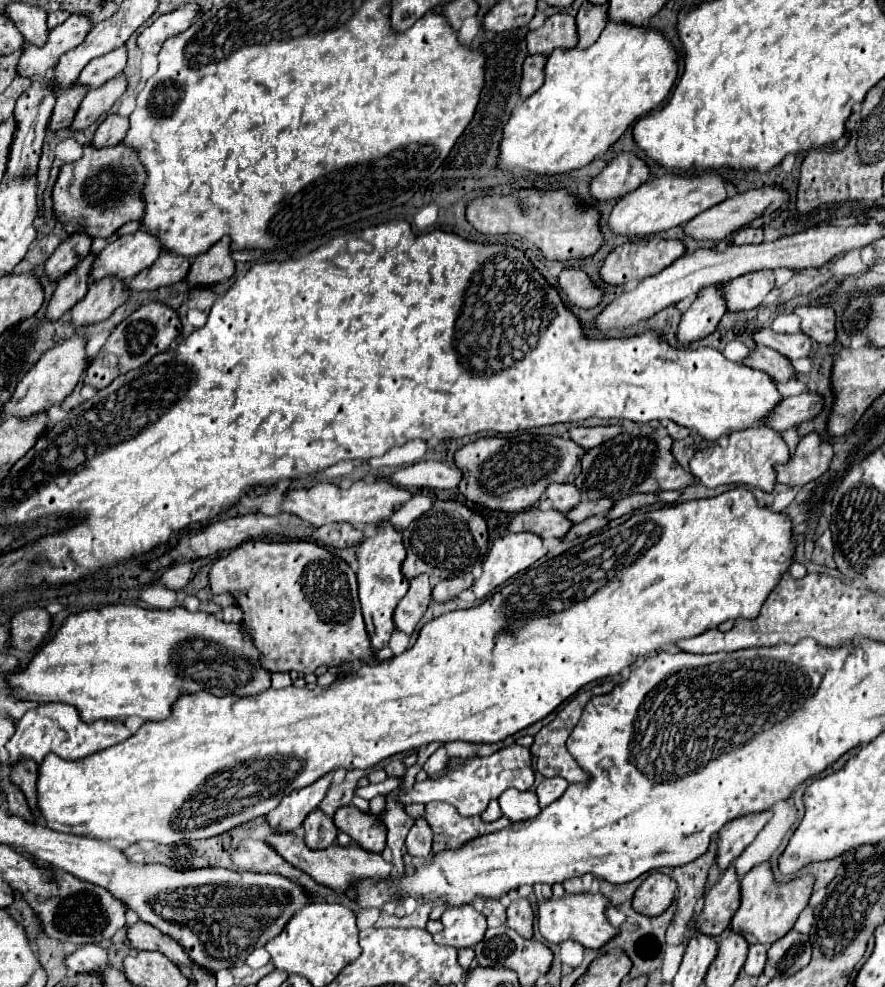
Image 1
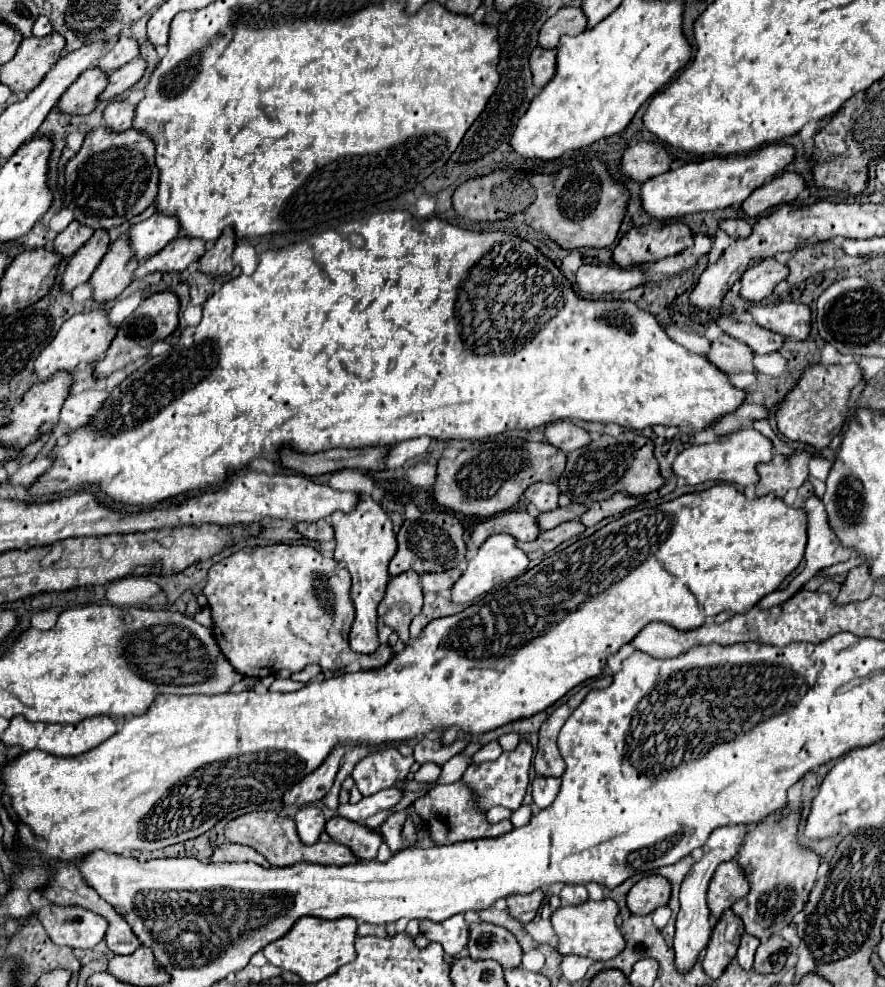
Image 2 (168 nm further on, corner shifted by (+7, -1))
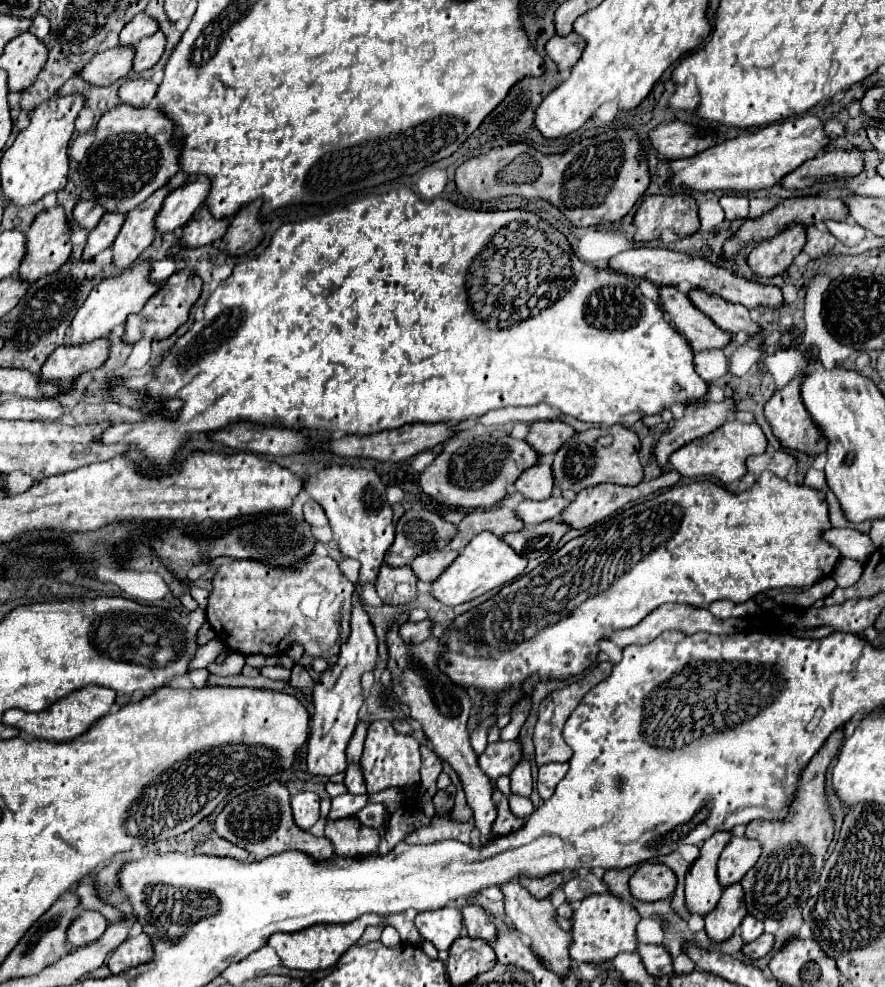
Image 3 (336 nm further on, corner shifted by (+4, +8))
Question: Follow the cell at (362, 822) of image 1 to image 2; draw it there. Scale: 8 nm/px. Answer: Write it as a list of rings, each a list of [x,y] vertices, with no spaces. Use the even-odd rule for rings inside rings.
[[[333,816],[325,832],[339,844],[349,846],[359,860],[373,860],[377,856],[379,846],[383,844],[383,836],[379,830],[371,830],[361,822],[345,820],[341,816]]]

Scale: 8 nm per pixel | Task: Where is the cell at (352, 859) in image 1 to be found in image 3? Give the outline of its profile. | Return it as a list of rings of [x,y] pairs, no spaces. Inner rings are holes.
[[[272,781],[268,785],[262,785],[254,791],[246,791],[240,797],[232,799],[222,813],[218,813],[214,821],[214,831],[222,837],[232,841],[234,845],[246,849],[256,861],[282,853],[282,851],[302,851],[310,855],[312,859],[328,859],[334,857],[332,843],[326,837],[314,837],[308,831],[300,831],[292,819],[292,809],[290,809],[290,799],[288,799],[288,789],[286,785]]]

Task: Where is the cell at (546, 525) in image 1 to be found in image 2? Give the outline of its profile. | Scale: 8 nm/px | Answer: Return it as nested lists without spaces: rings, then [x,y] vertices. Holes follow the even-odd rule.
[[[509,510],[509,512],[503,512],[499,516],[493,516],[493,518],[479,522],[471,532],[469,550],[479,548],[487,540],[487,536],[501,534],[501,532],[515,536],[519,542],[529,542],[541,534],[541,528],[537,526],[537,518],[531,516],[529,512]]]

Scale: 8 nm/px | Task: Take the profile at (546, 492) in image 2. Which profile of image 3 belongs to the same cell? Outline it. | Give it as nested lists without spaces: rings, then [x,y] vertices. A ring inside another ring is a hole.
[[[540,461],[534,467],[528,467],[514,483],[516,491],[520,491],[526,499],[542,501],[552,495],[552,469],[548,463]]]

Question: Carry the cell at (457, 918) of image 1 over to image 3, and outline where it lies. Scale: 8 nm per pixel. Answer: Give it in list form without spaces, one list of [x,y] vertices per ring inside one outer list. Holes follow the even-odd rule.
[[[454,905],[442,907],[440,911],[424,911],[414,919],[418,933],[430,941],[438,951],[450,949],[454,939],[462,935],[462,915]]]

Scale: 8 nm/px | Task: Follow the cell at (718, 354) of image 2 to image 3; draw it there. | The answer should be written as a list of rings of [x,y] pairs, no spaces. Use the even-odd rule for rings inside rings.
[[[658,285],[658,295],[662,311],[668,315],[674,329],[690,343],[692,351],[722,349],[728,345],[730,335],[700,313],[676,285]]]

